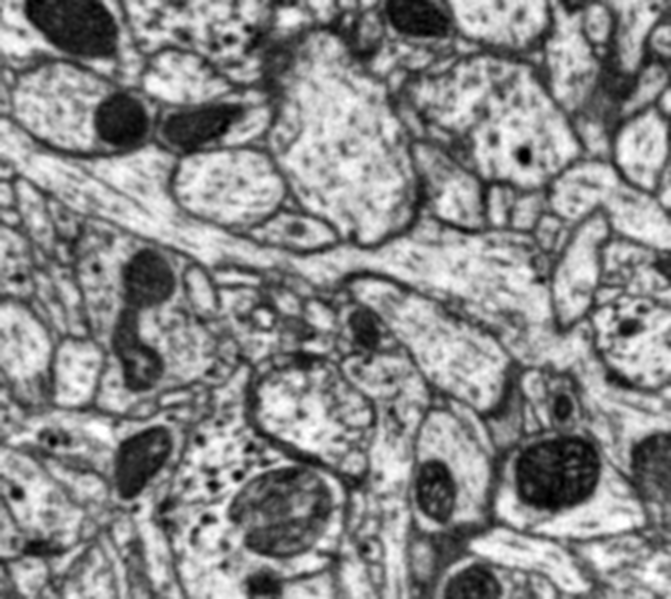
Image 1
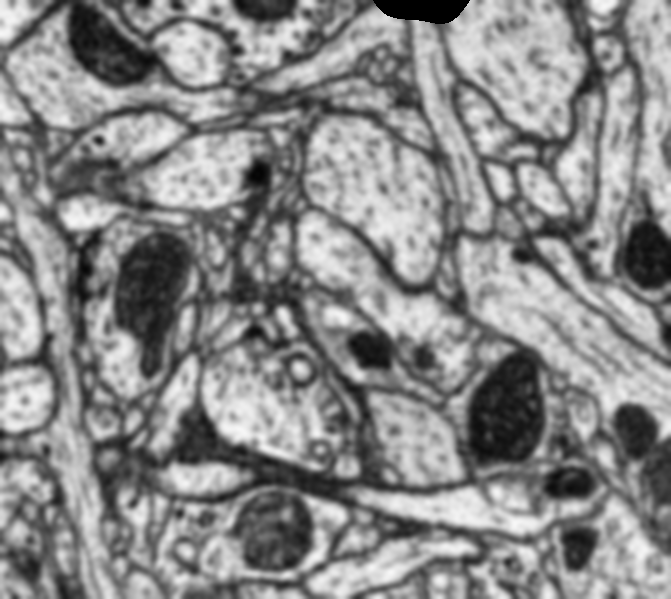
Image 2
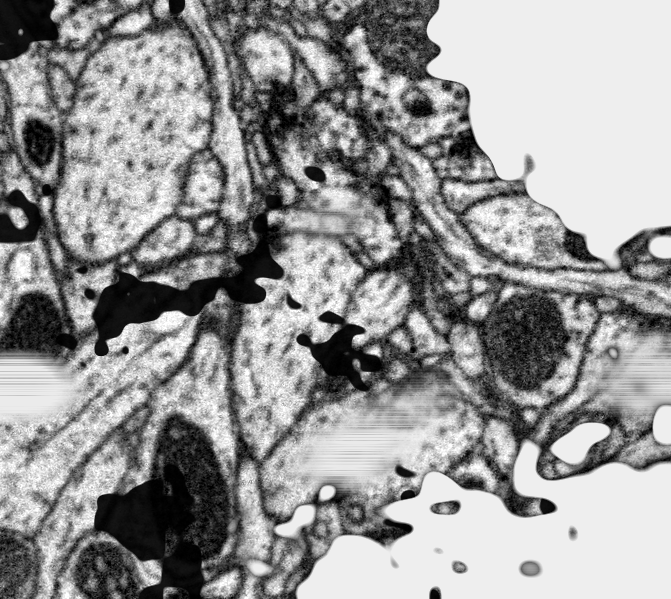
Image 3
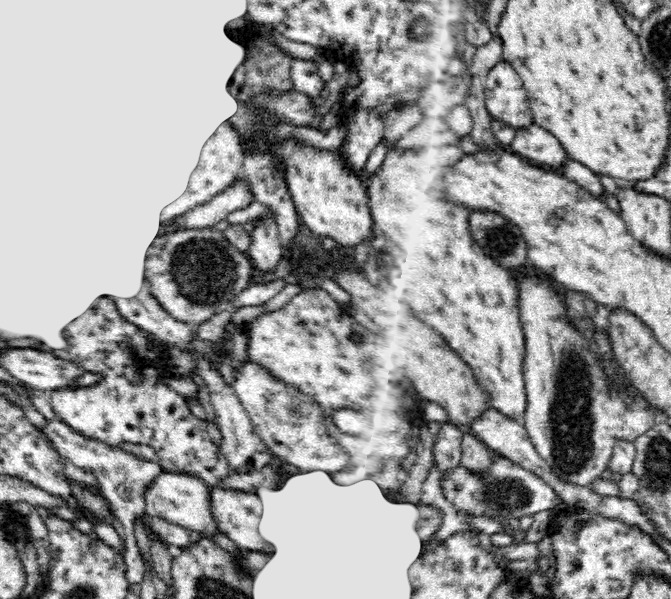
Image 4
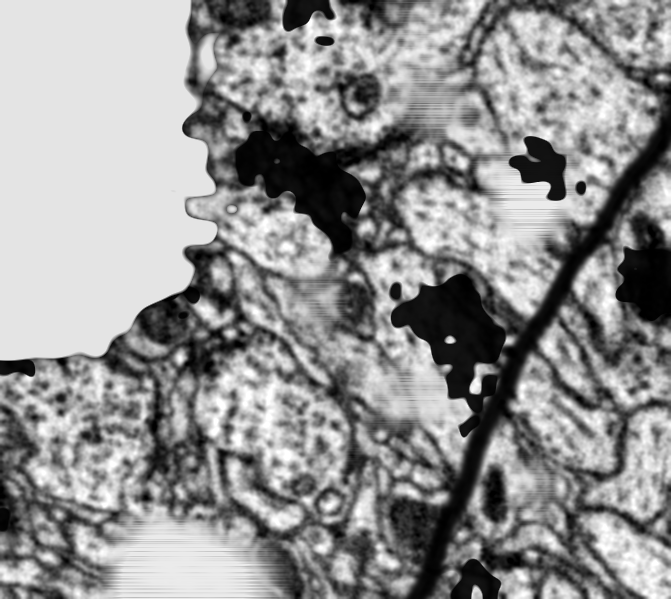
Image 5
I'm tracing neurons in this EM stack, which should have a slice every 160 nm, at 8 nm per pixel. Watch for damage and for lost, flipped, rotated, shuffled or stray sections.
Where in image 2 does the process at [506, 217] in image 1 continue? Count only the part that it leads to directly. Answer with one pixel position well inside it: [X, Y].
[502, 181]

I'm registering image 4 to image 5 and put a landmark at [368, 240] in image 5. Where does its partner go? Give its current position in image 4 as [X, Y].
[400, 186]

